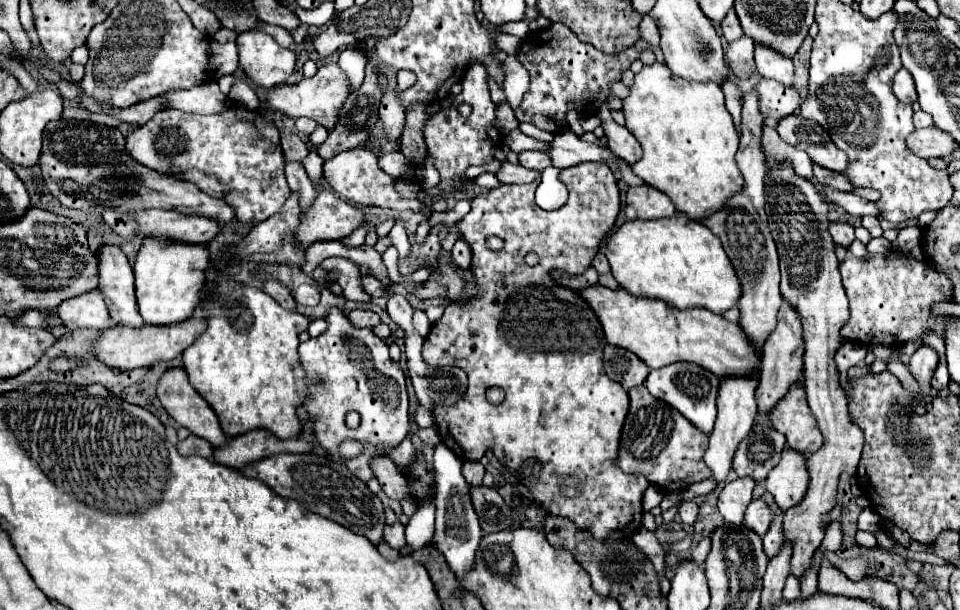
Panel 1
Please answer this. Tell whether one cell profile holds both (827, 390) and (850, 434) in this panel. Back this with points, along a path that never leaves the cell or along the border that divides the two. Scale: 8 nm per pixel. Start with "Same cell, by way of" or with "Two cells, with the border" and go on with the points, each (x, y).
Same cell, by way of (829, 419)

